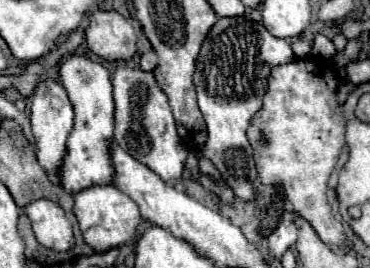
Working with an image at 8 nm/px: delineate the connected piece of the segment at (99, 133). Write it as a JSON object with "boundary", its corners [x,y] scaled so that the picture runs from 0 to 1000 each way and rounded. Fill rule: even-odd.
{"boundary":[[[195,205],[162,243],[162,302],[195,384],[232,384],[232,399],[200,399],[200,481],[184,511],[184,571],[162,638],[168,698],[184,720],[211,720],[249,690],[292,690],[308,660],[308,369],[292,257],[270,228],[249,228],[227,205]]]}

